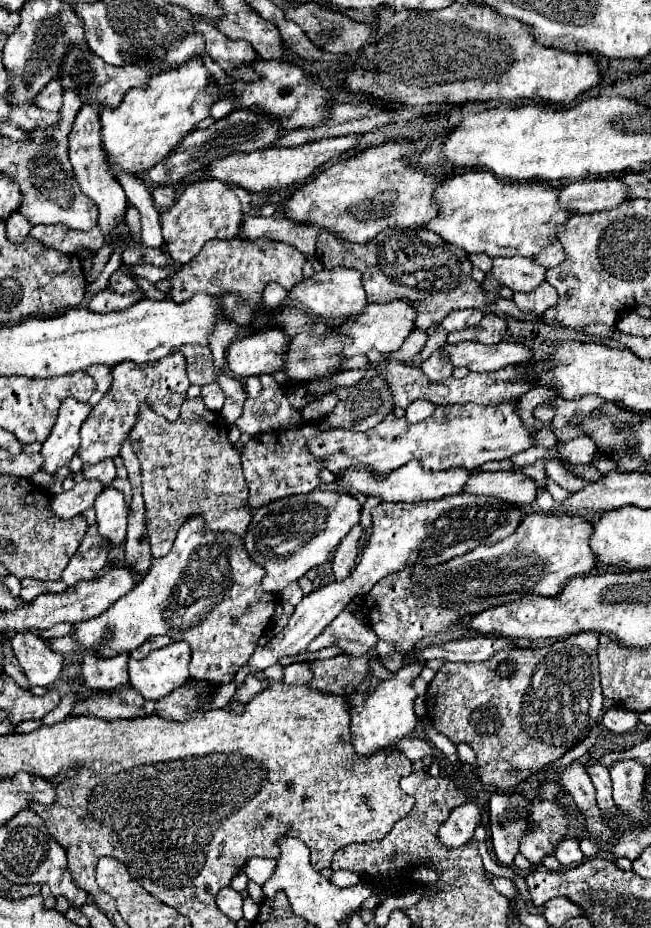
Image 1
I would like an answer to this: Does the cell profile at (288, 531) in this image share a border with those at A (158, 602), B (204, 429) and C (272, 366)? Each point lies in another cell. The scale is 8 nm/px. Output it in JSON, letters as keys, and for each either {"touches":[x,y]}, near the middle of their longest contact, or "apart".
{"A":{"touches":[260,565]},"B":{"touches":[248,523]},"C":"apart"}

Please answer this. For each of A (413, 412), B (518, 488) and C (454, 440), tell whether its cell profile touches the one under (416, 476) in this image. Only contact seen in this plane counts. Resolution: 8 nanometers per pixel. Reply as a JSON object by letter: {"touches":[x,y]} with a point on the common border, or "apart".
{"A":"apart","B":{"touches":[468,480]},"C":{"touches":[406,463]}}

